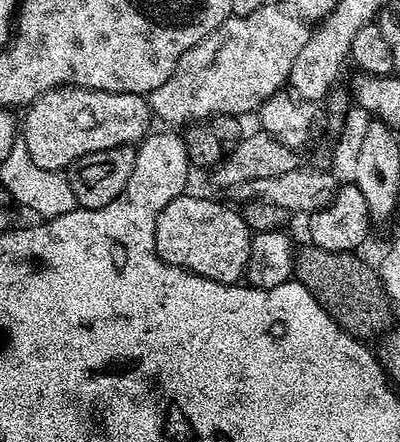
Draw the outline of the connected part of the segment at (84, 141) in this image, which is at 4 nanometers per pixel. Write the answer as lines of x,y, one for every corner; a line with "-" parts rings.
64,86
41,94
26,109
27,117
21,120
21,142
29,150
29,156
41,170
63,172
86,152
109,150
122,144
135,146
152,131
153,113
146,95
138,92
98,92
92,88

